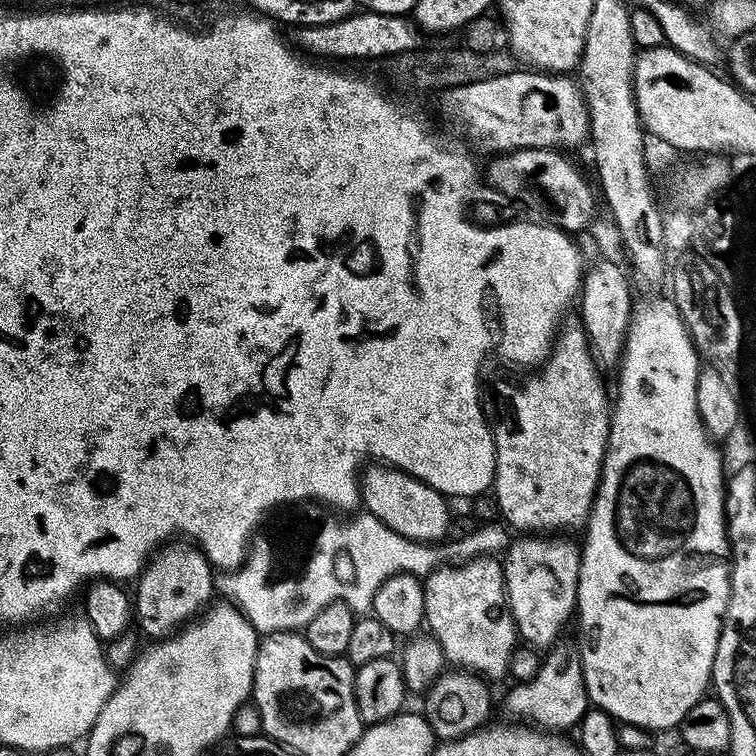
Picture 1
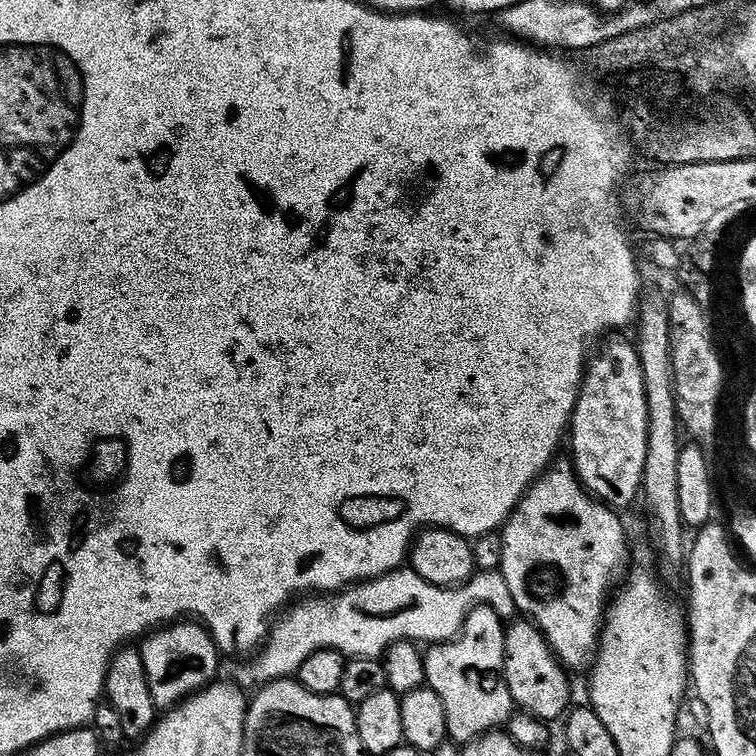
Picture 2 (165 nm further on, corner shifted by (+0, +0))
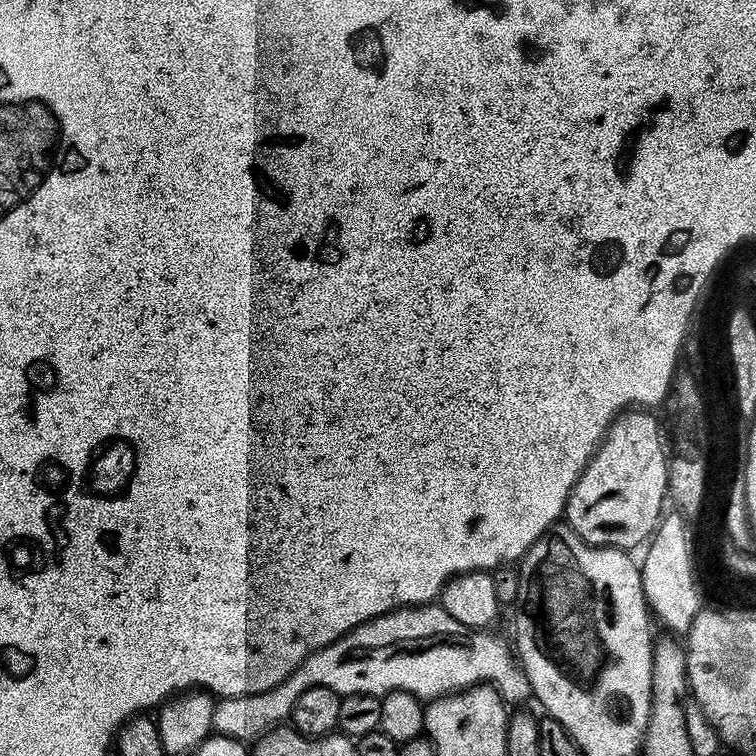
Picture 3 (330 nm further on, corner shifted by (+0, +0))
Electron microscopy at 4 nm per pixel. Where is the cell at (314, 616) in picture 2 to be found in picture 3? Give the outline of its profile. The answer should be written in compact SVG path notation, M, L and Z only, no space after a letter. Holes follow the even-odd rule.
M436 602L411 608L396 608L393 612L376 616L373 620L367 620L357 628L350 629L345 636L340 636L322 650L311 652L277 688L257 696L225 696L217 699L212 727L222 736L232 736L241 742L255 741L265 732L287 721L294 702L298 702L298 698L302 698L302 694L306 694L306 690L311 688L329 688L342 698L359 692L381 697L399 690L412 692L424 702L435 700L437 696L463 692L466 688L485 682L494 682L495 687L500 690L512 688L516 684L516 676L518 680L518 664L514 659L513 649L509 641L507 644L490 633L488 630L473 631L467 628L462 622L450 618L450 614L446 614L446 610Z

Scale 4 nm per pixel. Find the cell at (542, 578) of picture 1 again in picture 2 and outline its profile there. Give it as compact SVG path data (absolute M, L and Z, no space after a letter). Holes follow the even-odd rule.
M527 618L516 619L507 625L504 634L504 681L510 690L512 703L540 721L559 721L573 703L572 688L568 685L569 673L556 659L540 629Z

